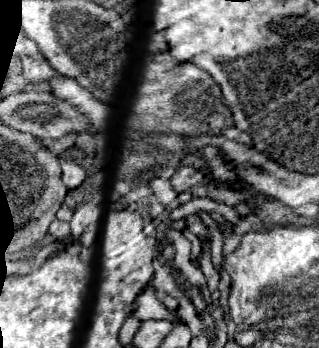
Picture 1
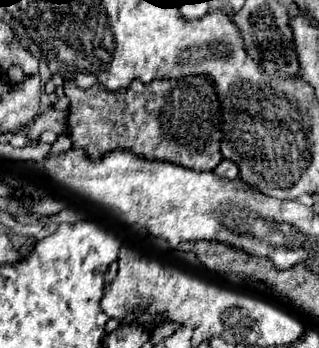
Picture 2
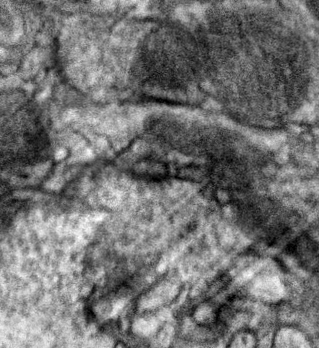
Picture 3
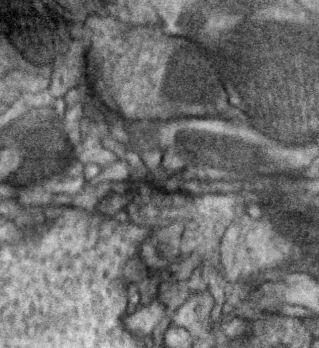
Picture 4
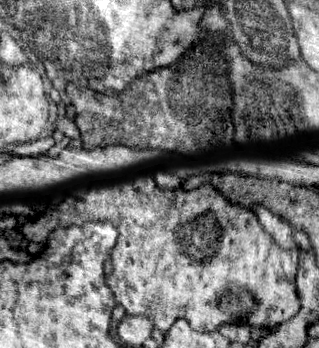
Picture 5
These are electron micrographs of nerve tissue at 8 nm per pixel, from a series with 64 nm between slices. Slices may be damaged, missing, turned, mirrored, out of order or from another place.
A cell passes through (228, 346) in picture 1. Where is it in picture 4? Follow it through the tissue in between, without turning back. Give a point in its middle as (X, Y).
(233, 329)

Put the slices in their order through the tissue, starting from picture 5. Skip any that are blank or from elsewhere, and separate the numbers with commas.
5, 2, 3, 4, 1

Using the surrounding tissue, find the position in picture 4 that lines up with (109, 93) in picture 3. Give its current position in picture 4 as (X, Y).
(139, 110)

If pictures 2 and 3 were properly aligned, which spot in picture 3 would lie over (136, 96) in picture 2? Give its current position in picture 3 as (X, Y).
(120, 35)

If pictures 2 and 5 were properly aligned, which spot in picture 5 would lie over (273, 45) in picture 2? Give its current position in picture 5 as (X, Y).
(263, 18)

